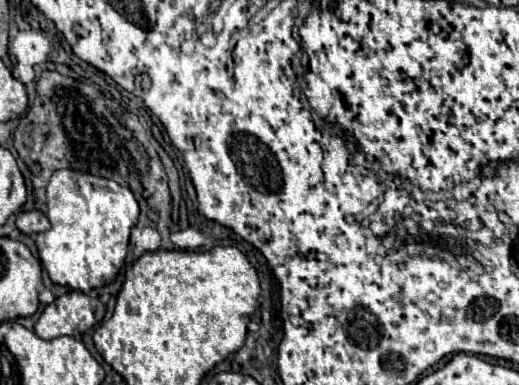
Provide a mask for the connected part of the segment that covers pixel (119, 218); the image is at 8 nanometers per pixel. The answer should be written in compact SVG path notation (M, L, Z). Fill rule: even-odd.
M59 169L47 185L47 217L51 229L35 239L43 267L53 283L87 293L110 284L124 266L129 231L137 223L139 205L127 187L111 179Z

